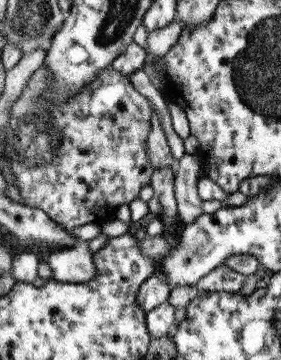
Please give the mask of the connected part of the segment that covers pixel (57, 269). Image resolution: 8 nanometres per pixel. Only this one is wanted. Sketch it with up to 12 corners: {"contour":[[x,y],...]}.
{"contour":[[88,242],[49,251],[52,280],[84,283],[95,275]]}

